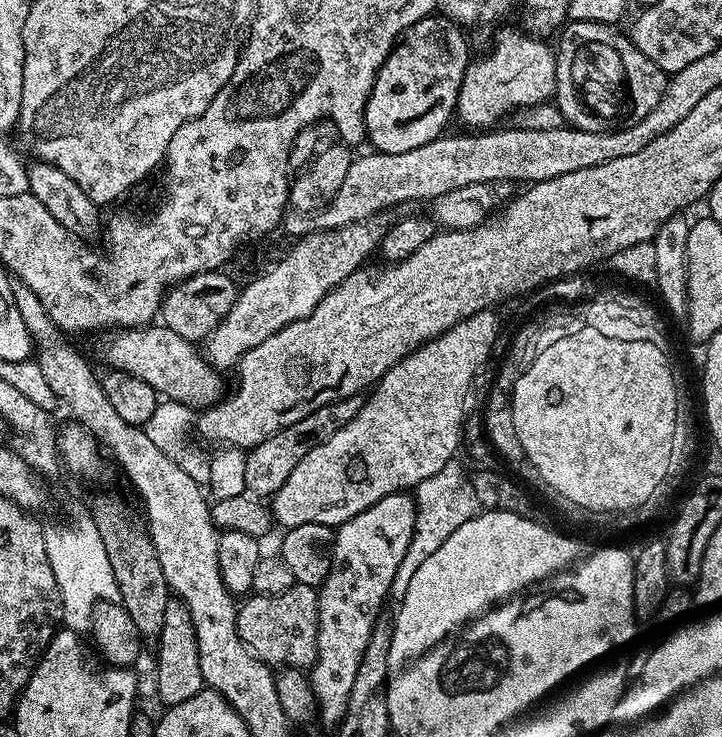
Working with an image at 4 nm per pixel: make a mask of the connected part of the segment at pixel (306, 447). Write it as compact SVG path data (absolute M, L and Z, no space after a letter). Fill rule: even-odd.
M360 394L330 402L319 408L314 414L306 414L306 418L302 418L302 422L294 422L294 426L286 426L286 430L258 442L258 446L247 449L245 489L257 498L275 496L282 486L282 482L286 482L286 478L290 478L294 466L298 466L298 462L302 462L302 458L306 458L306 454L310 454L310 450L314 450L314 446L326 442L326 438L330 438L330 434L338 434L338 430L342 430L342 426L346 426L346 422L350 422L350 418L354 418L354 414L358 414L358 410L364 402L365 397Z

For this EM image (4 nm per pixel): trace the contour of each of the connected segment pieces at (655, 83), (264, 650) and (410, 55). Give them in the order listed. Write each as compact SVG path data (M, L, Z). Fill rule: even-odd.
M574 20L565 23L559 33L561 36L556 56L554 104L560 107L561 114L568 119L565 121L571 127L591 132L613 132L615 128L625 128L634 122L642 122L642 118L646 118L646 114L650 114L650 110L658 106L658 98L662 98L669 77L627 35L616 40L616 31L611 24Z
M294 583L280 594L252 594L236 609L236 629L242 642L269 666L311 669L316 661L318 592L311 584Z
M433 14L422 18L418 22L414 22L414 26L410 26L404 31L403 36L396 42L396 47L392 49L392 53L386 58L386 62L382 62L382 66L378 70L378 74L374 78L374 86L370 98L366 102L366 110L364 111L364 130L366 133L367 143L372 143L371 147L378 152L386 154L406 154L406 150L418 150L418 146L426 146L426 142L436 140L445 135L448 119L453 119L456 110L456 99L460 93L462 86L462 78L466 74L470 63L470 55L468 56L468 40L464 37L465 29L457 24L454 20L449 20L443 14Z

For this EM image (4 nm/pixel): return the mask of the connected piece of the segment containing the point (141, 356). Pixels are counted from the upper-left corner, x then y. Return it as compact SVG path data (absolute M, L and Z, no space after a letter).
M163 326L120 328L109 336L112 337L104 344L104 360L109 369L132 374L148 382L161 397L185 404L191 410L211 408L221 399L225 391L221 373L201 353L196 353L193 341L174 334L174 330Z

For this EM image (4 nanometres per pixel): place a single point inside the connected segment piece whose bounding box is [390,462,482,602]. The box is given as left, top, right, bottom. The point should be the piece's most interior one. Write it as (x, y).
(446, 500)

